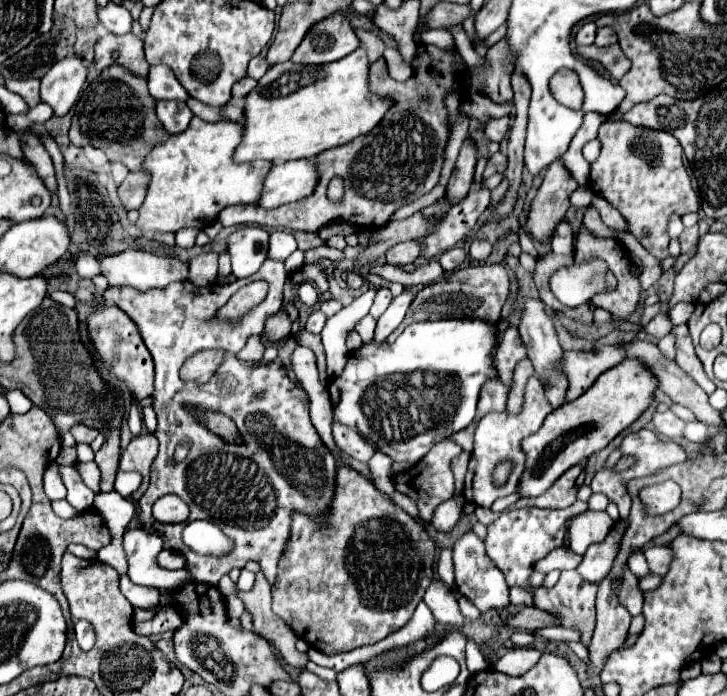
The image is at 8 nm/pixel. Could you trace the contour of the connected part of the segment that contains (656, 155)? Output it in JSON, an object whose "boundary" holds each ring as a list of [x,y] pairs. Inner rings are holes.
{"boundary":[[[603,122],[599,128],[601,154],[591,164],[589,186],[617,208],[629,222],[631,234],[659,260],[667,258],[669,234],[667,218],[681,210],[699,210],[699,198],[691,188],[689,174],[683,166],[683,150],[677,138],[661,130],[631,128],[623,122]]]}

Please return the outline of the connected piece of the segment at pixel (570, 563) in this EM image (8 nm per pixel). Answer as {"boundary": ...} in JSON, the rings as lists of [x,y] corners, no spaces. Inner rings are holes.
{"boundary":[[[555,548],[555,552],[549,552],[537,566],[535,570],[539,572],[551,572],[551,570],[571,570],[577,568],[579,562],[583,558],[571,550],[563,550],[563,548]]]}

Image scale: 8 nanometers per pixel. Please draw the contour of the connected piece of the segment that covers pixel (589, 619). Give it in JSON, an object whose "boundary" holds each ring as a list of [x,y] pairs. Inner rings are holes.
{"boundary":[[[563,572],[557,586],[553,588],[533,588],[535,606],[555,612],[555,616],[563,620],[565,628],[579,630],[583,646],[587,646],[587,640],[595,628],[595,594],[597,584],[585,582],[575,572]]]}

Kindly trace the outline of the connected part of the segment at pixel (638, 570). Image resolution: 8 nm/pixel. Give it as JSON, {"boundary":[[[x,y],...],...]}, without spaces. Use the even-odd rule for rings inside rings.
{"boundary":[[[641,550],[633,552],[629,558],[628,567],[638,578],[644,578],[651,575],[646,559]]]}

